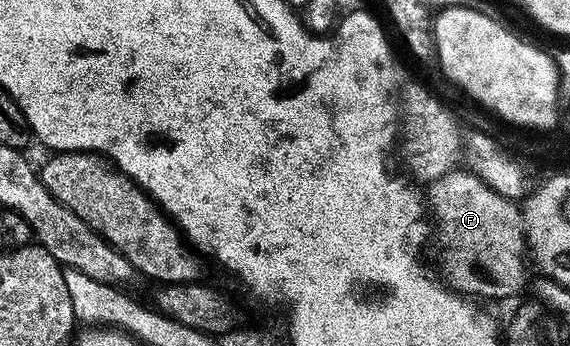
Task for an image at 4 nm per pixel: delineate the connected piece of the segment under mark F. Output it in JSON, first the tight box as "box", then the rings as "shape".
{"box":[426,167,529,298],"shape":[[[457,167],[436,178],[429,189],[432,190],[426,193],[426,201],[431,216],[432,213],[436,216],[436,237],[440,240],[440,261],[444,264],[443,276],[447,284],[465,295],[475,295],[477,298],[514,296],[528,277],[529,258],[526,256],[521,206],[515,200],[504,198],[491,190],[481,177],[464,167]]]}

